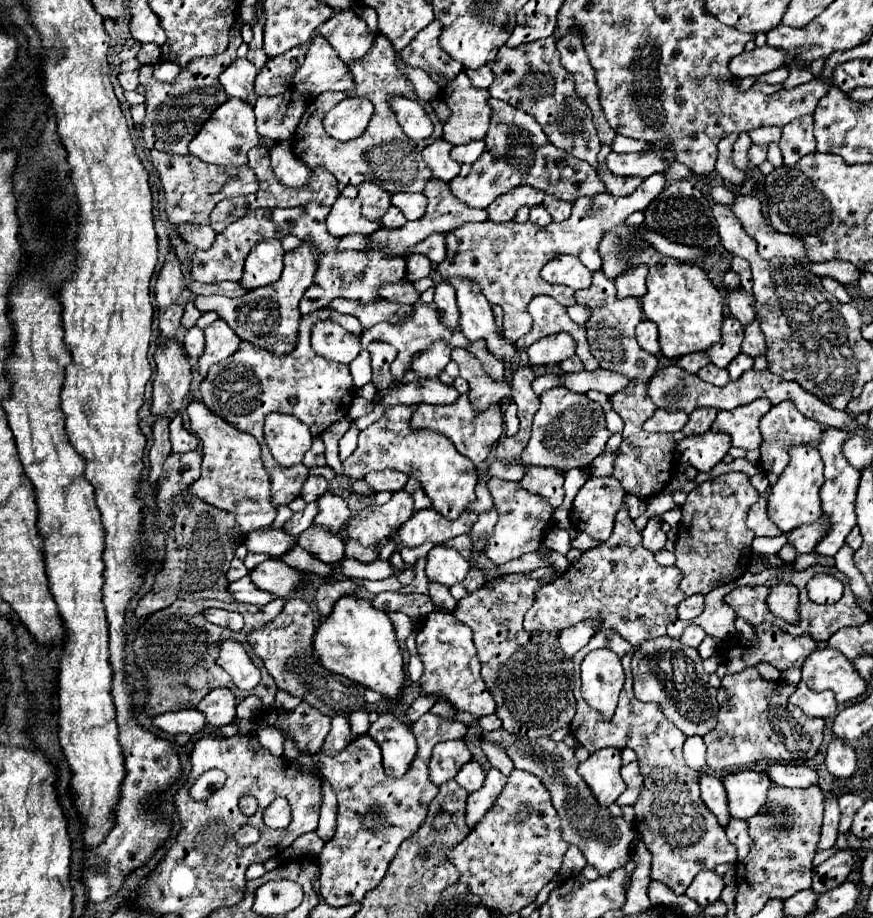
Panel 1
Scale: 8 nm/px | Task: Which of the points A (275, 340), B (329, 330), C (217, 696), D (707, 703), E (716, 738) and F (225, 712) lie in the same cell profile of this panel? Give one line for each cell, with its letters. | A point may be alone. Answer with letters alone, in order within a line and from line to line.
A
B
C F
D
E

